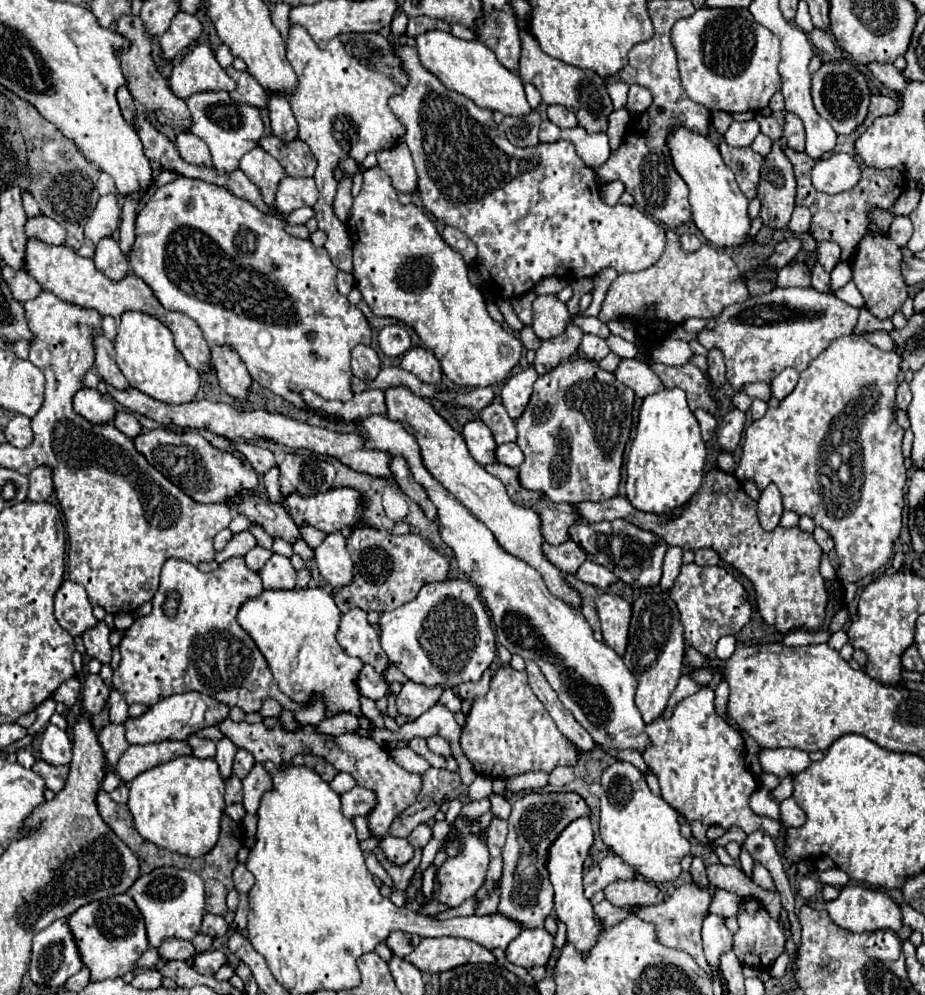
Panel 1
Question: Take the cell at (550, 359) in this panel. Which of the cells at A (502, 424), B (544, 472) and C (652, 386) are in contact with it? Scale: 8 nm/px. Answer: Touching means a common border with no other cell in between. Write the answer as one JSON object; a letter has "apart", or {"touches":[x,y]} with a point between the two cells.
{"A":"apart","B":{"touches":[557,365]},"C":"apart"}

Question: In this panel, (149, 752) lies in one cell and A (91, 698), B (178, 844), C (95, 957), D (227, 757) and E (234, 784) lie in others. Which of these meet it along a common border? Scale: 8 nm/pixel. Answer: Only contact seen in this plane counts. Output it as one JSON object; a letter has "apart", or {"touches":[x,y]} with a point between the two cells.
{"A":"apart","B":{"touches":[158,765]},"C":"apart","D":"apart","E":"apart"}

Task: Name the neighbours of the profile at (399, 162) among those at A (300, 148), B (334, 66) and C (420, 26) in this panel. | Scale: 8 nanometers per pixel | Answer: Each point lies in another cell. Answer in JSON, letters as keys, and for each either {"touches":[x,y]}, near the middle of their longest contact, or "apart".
{"A":"apart","B":{"touches":[390,147]},"C":"apart"}

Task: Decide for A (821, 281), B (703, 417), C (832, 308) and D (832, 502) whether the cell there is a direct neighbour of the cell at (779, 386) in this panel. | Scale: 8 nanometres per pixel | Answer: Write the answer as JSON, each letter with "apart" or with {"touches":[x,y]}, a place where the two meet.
{"A":"apart","B":"apart","C":{"touches":[784,369]},"D":{"touches":[793,388]}}

